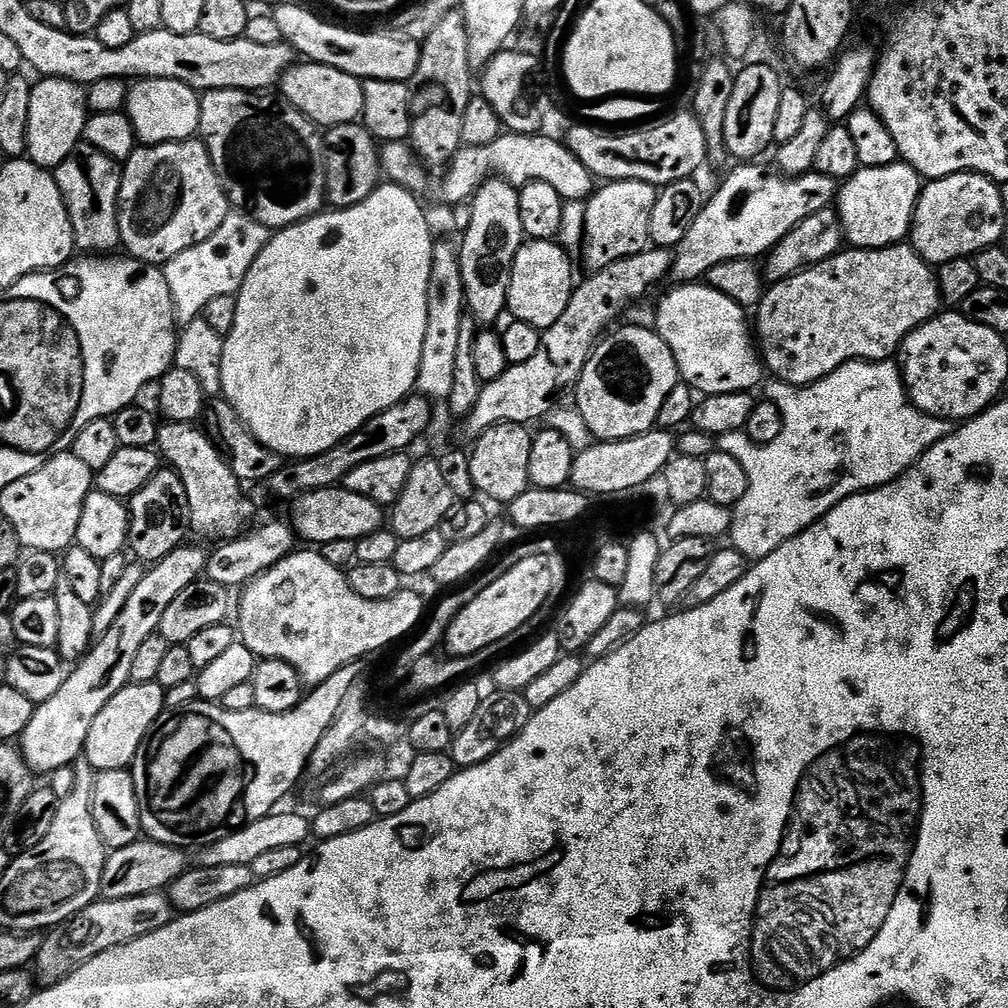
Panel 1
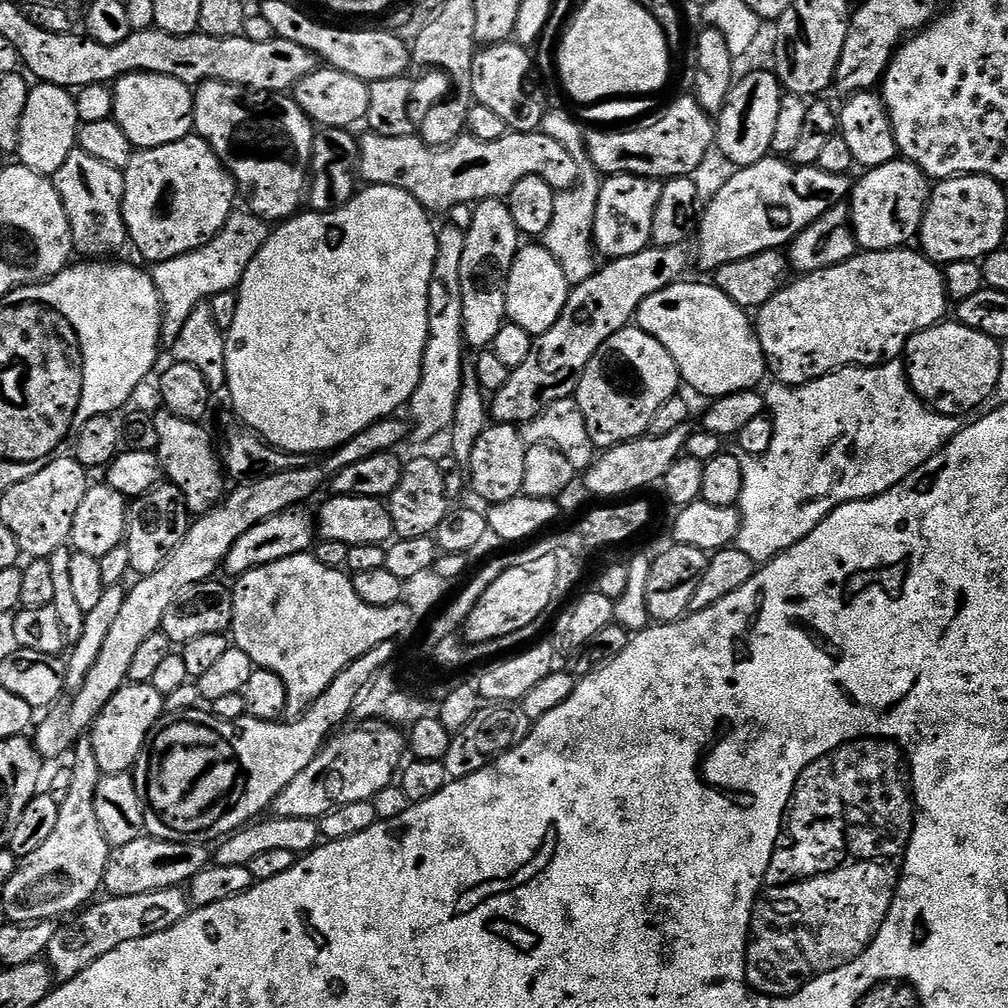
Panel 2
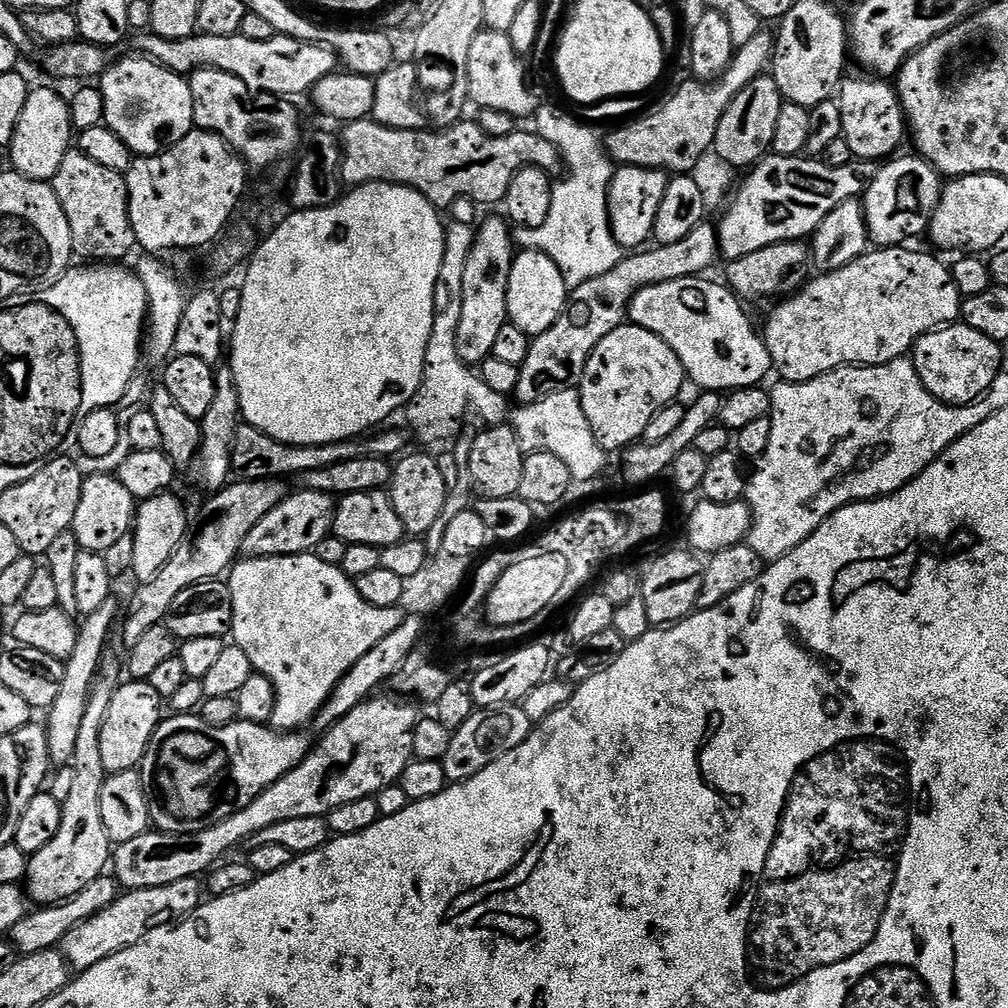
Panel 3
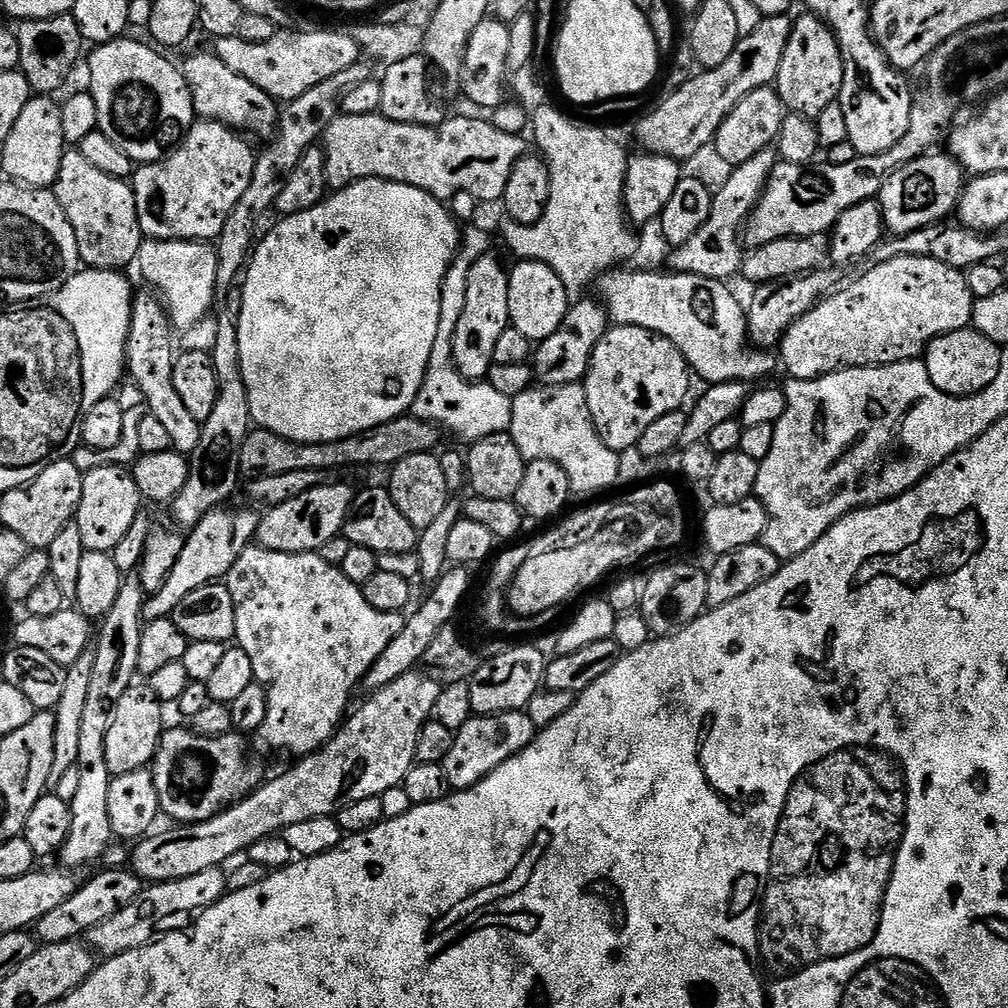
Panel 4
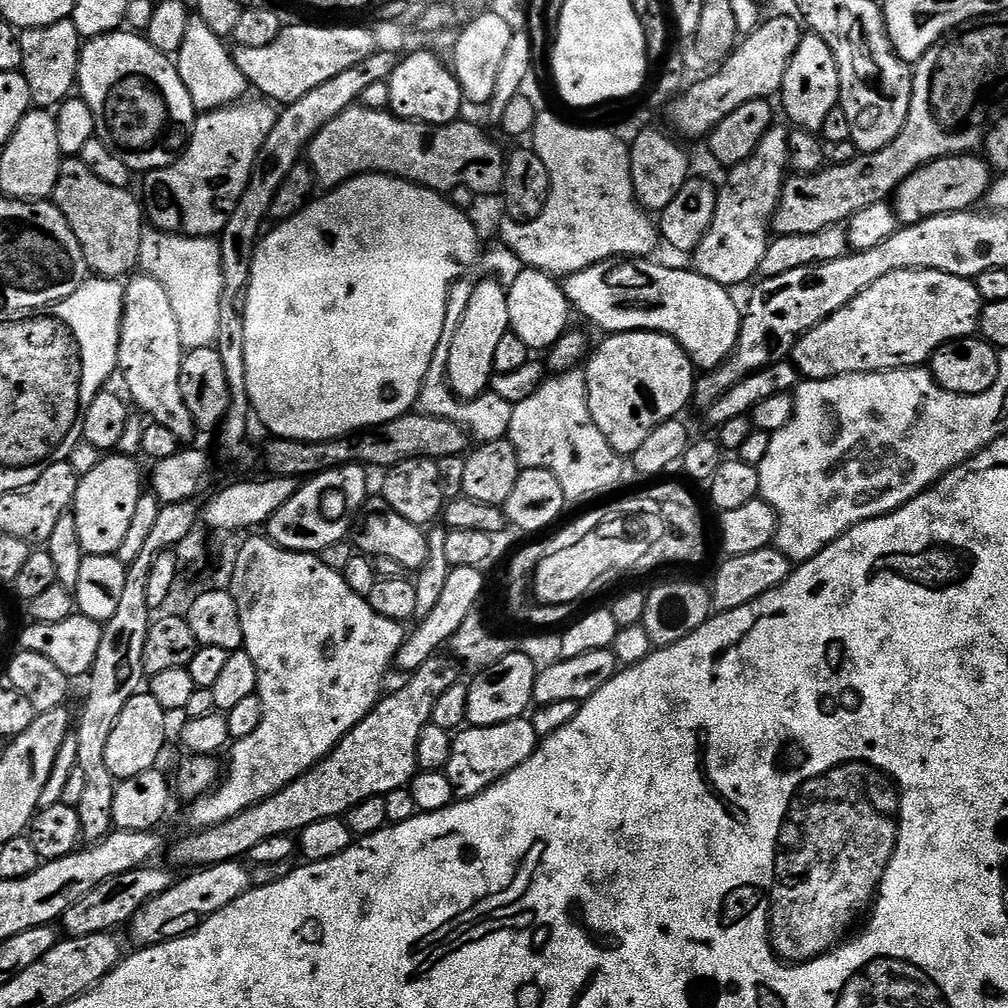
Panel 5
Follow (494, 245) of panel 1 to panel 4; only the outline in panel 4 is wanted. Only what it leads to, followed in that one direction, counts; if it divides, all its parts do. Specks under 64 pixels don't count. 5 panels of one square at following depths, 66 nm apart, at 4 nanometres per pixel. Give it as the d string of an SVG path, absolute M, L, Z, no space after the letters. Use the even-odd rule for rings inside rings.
M496 254L478 258L470 270L470 282L466 282L466 307L462 318L458 318L458 327L454 329L454 354L452 361L456 369L466 380L480 382L487 377L492 368L494 350L498 346L498 337L502 330L510 326L510 286L507 267L500 265Z

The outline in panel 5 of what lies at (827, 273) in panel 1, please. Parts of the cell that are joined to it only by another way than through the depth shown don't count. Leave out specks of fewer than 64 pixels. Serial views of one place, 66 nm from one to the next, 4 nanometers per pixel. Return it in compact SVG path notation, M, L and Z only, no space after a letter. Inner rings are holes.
M921 268L898 270L866 286L866 290L842 306L842 310L830 314L830 318L811 328L793 348L790 360L801 377L809 380L825 380L855 372L888 372L891 368L918 368L927 365L943 344L975 337L984 305L975 283L969 277Z

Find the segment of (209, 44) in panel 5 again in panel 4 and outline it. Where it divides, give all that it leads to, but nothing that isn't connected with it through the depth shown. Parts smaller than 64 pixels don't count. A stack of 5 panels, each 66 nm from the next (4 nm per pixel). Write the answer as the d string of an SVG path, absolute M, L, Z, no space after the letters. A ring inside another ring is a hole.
M215 51L194 53L182 64L182 71L192 92L192 105L200 120L216 120L219 124L227 124L229 128L253 132L263 138L275 136L281 114L277 101L258 90L254 82L246 82L242 74L234 74L234 70L230 70L230 66L226 66Z

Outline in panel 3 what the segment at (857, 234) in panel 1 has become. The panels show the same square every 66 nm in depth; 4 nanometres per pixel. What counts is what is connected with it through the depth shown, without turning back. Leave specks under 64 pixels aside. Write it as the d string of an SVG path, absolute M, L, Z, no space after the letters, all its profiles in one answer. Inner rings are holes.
M897 155L877 171L864 190L862 203L868 227L868 239L876 248L907 245L915 236L924 236L940 201L942 177L919 155Z

